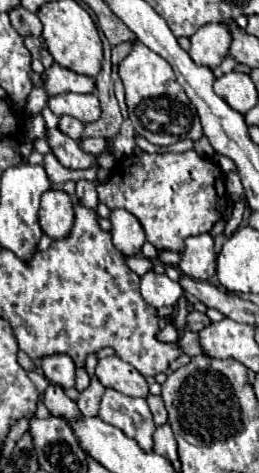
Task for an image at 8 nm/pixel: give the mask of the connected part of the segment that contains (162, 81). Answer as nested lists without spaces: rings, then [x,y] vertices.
[[[134,40],[130,54],[118,66],[118,74],[126,90],[130,120],[142,138],[156,146],[170,146],[178,140],[198,142],[202,138],[204,132],[198,120],[198,112],[194,112],[194,106],[178,84],[172,66],[164,58],[146,48],[140,40]]]

